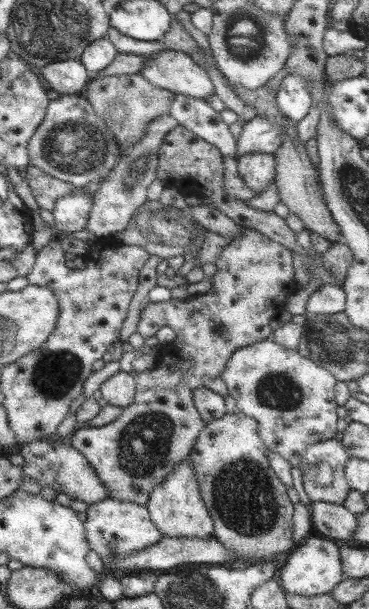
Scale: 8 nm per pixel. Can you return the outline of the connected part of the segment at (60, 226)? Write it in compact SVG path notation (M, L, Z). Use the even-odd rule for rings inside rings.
M78 191L58 198L52 211L55 236L84 230L90 217L92 202L92 197Z

